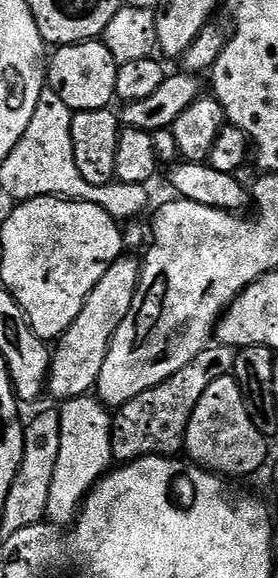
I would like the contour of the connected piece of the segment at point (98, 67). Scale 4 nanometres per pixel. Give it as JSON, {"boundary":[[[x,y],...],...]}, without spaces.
{"boundary":[[[101,41],[64,43],[56,46],[54,51],[55,56],[50,56],[47,65],[45,83],[57,93],[57,97],[61,97],[61,101],[65,101],[65,105],[69,105],[71,112],[112,106],[120,63],[106,45]]]}

